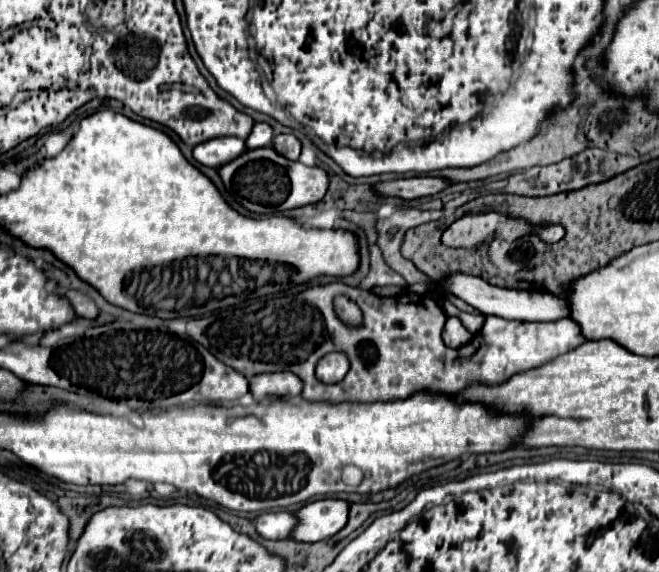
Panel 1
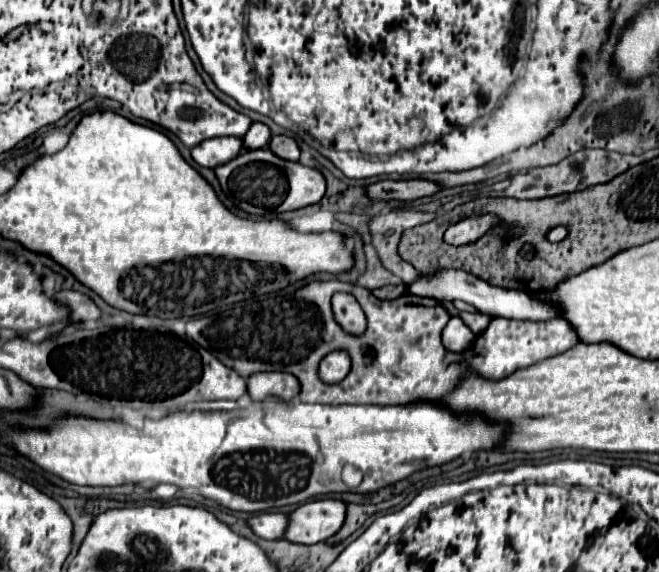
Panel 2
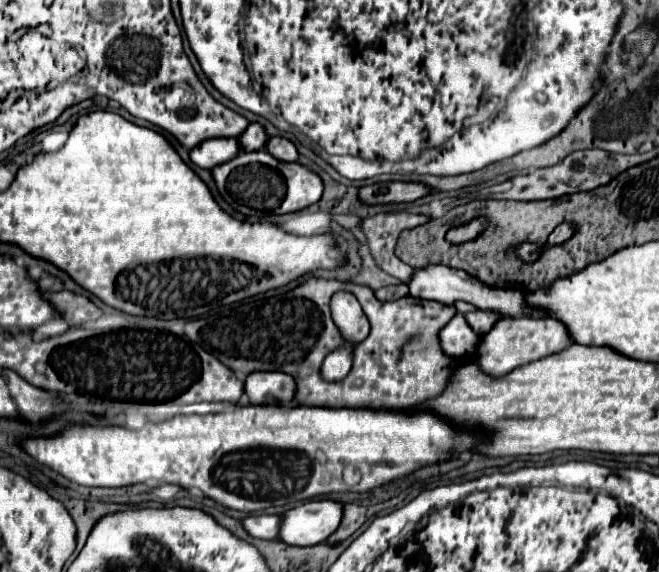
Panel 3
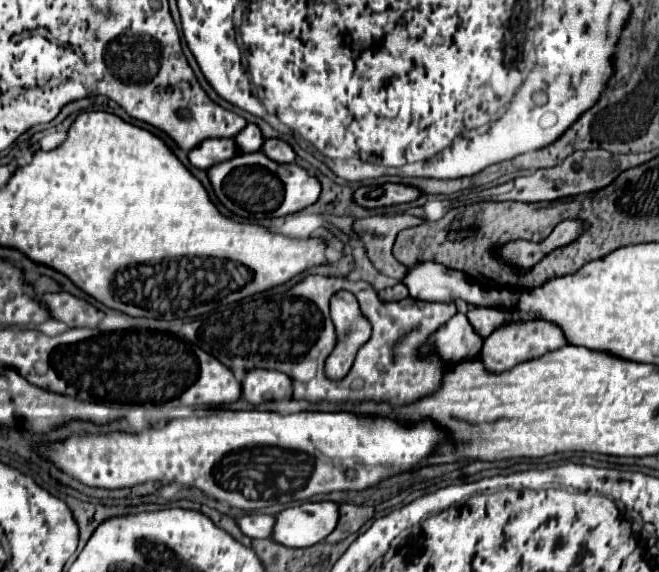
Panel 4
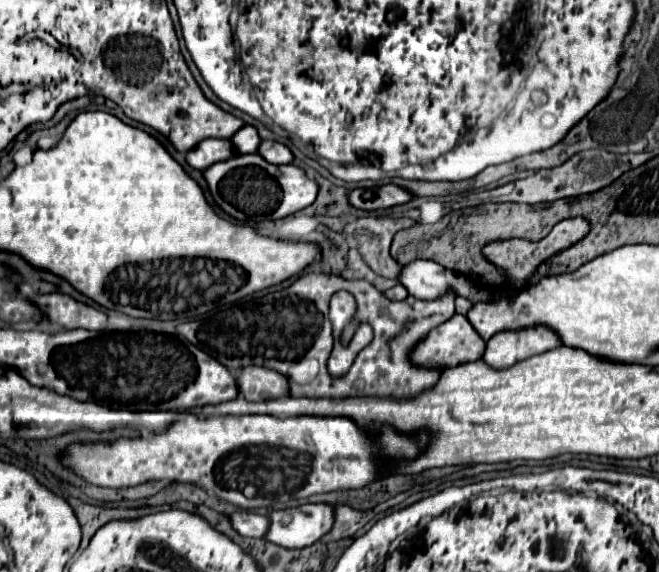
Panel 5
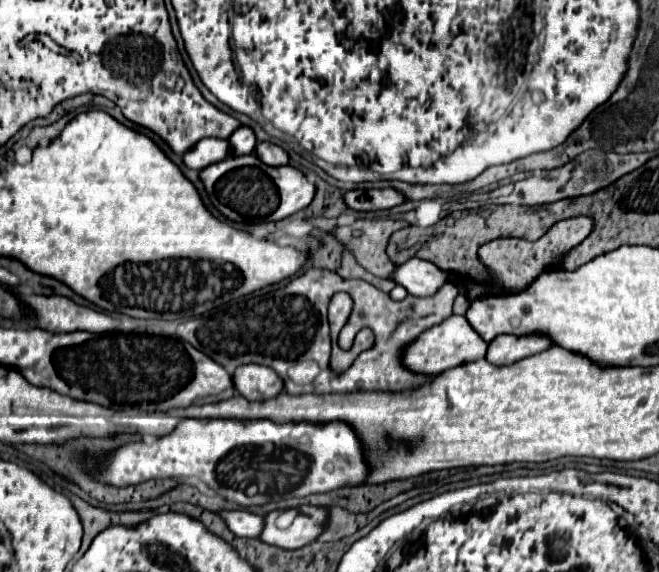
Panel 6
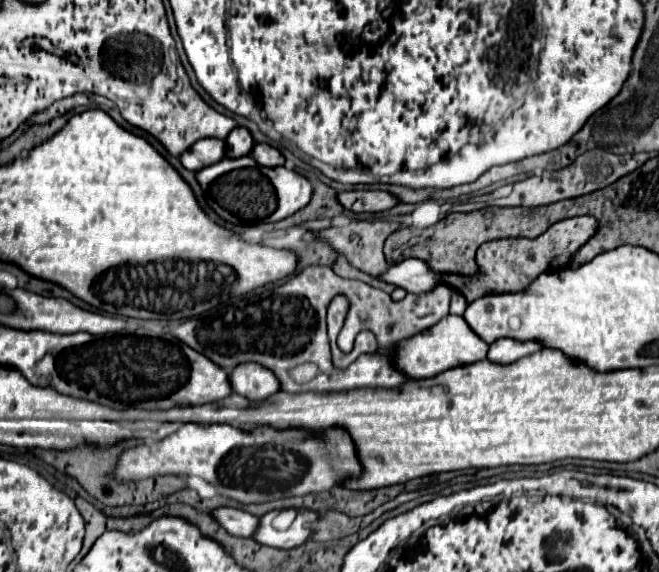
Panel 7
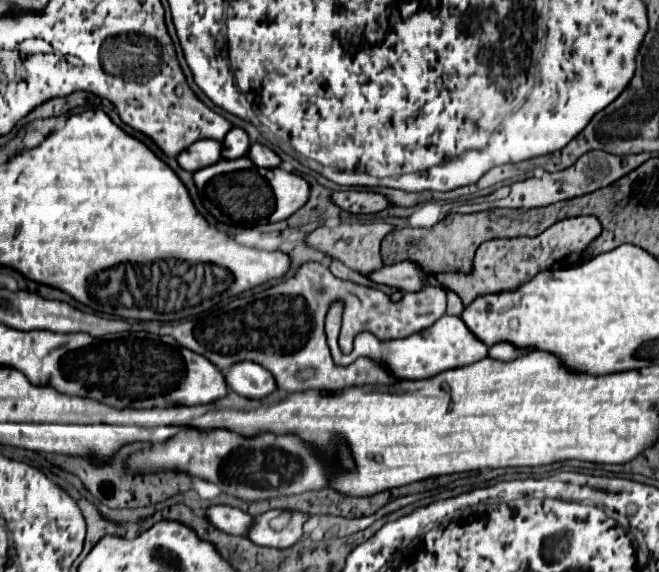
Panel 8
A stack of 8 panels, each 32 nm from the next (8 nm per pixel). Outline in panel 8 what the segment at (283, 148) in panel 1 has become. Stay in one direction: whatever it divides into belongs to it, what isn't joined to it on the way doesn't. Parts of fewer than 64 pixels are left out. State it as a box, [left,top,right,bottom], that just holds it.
[246,144,280,168]

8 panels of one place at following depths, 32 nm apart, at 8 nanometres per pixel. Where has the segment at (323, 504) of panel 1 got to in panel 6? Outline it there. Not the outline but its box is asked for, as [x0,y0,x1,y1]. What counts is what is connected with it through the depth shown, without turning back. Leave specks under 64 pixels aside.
[258,506,328,550]

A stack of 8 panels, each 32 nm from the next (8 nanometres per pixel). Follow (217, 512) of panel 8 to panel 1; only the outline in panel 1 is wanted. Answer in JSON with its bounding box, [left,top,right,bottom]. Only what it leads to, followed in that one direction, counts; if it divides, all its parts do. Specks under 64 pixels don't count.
[254,512,296,540]

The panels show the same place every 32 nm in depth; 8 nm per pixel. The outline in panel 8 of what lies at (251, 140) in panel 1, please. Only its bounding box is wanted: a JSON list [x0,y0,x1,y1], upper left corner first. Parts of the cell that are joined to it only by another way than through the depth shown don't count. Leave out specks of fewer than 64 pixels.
[222,128,250,160]

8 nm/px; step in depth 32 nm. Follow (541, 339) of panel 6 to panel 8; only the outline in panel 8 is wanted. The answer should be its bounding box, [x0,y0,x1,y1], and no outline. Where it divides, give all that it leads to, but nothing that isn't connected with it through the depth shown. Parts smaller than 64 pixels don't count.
[488,342,526,360]

